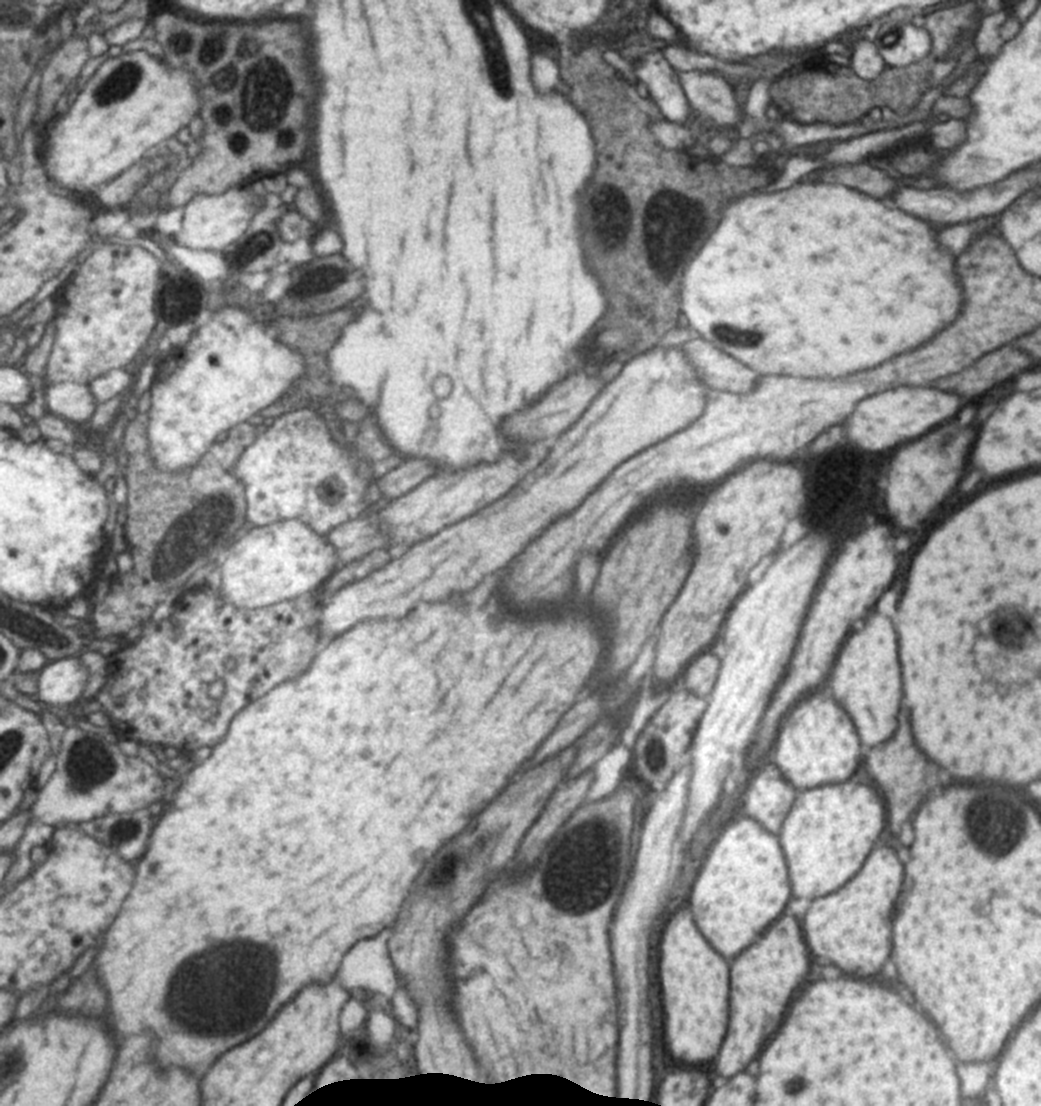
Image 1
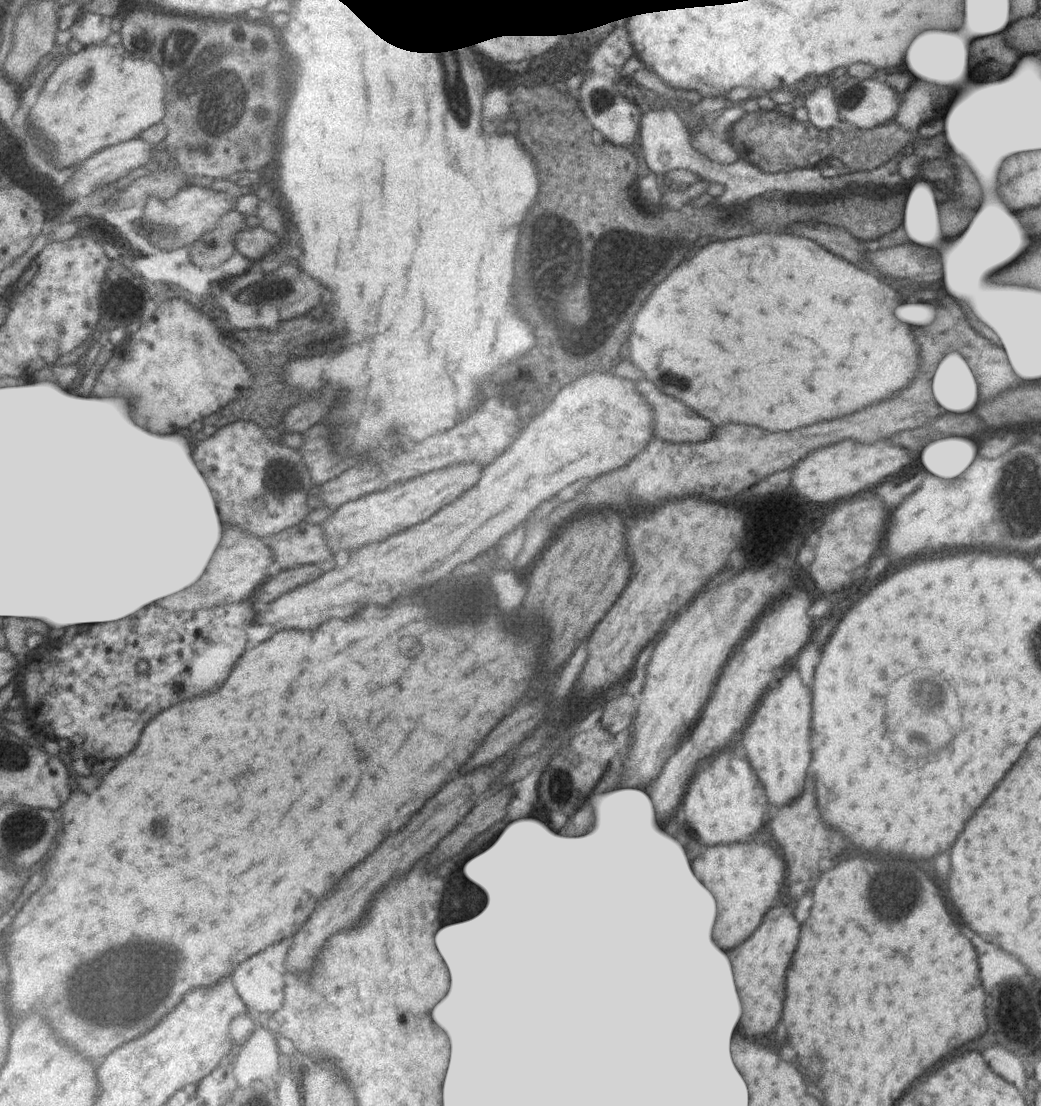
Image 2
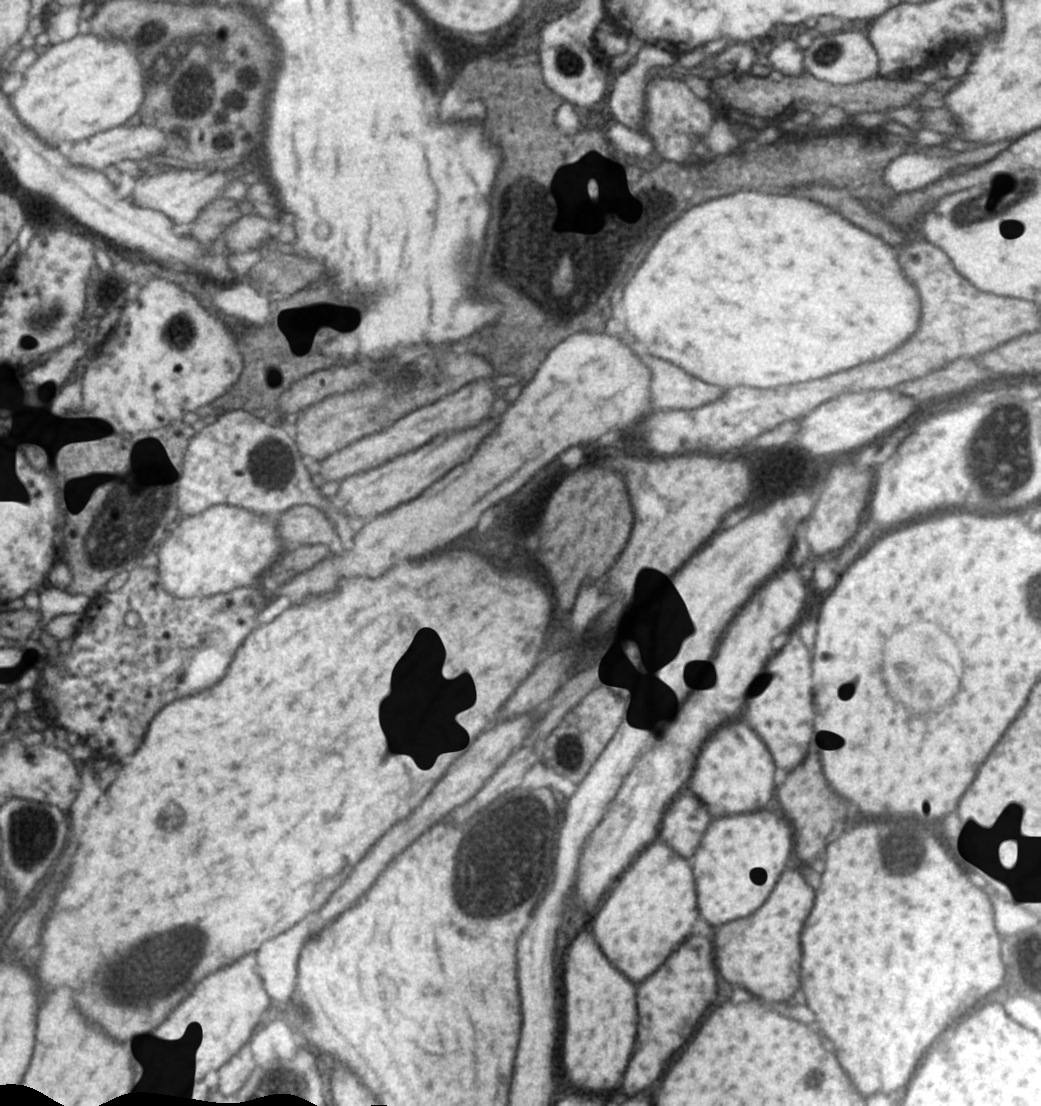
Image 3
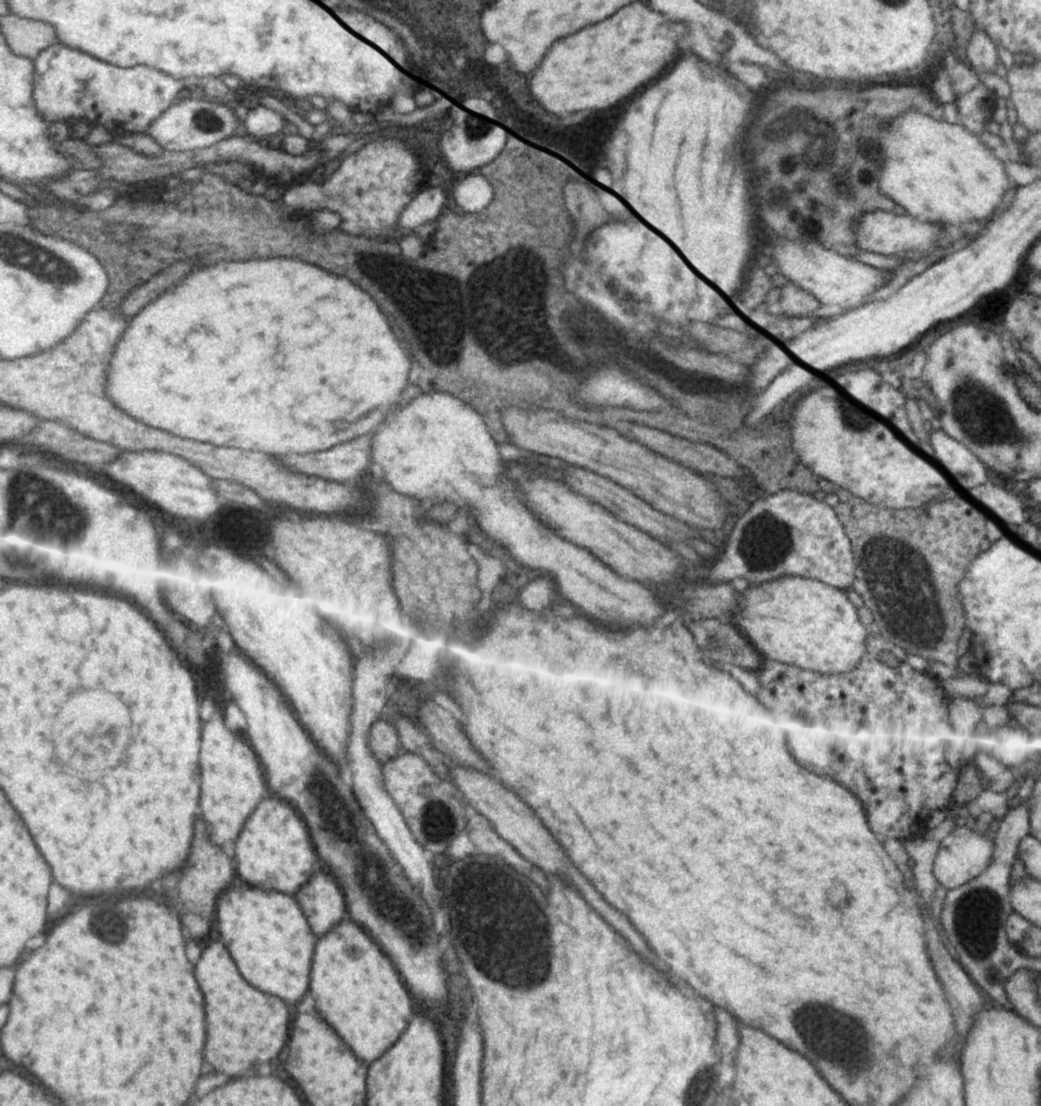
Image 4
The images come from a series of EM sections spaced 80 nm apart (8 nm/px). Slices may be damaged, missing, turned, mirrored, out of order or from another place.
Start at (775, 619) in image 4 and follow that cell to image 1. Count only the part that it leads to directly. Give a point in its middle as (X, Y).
(276, 563)

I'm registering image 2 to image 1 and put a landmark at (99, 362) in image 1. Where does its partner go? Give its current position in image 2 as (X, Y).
(39, 357)

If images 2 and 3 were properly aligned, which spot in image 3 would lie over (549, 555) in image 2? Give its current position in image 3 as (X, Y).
(545, 525)

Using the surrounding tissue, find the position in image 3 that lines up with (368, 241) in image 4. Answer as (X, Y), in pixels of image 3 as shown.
(670, 173)

